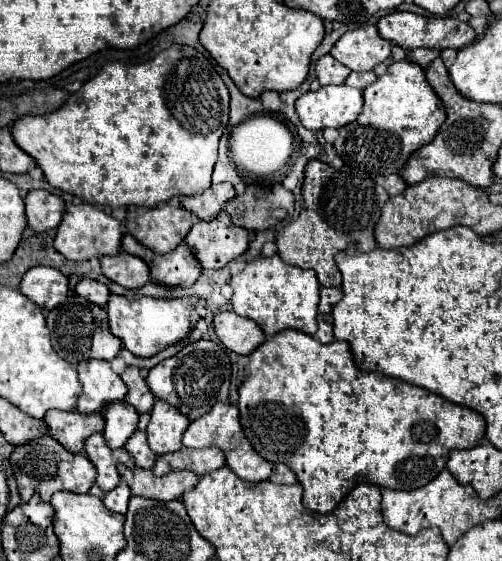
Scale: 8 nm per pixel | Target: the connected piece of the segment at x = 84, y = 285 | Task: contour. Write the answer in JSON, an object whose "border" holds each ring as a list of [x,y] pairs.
{"border":[[[89,278],[79,280],[79,284],[75,286],[75,292],[77,292],[79,296],[83,296],[85,300],[97,304],[97,306],[105,306],[105,304],[107,304],[107,298],[109,298],[107,286],[101,284],[101,282],[89,280]]]}

